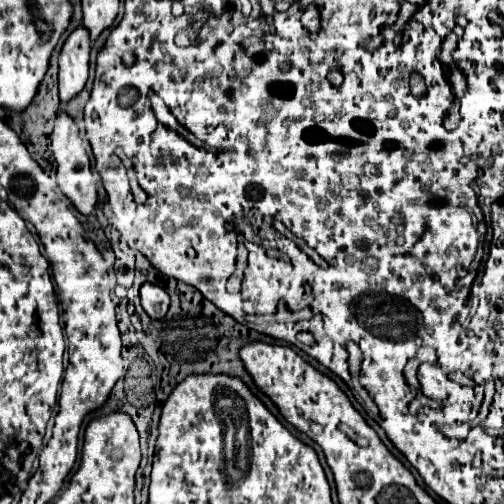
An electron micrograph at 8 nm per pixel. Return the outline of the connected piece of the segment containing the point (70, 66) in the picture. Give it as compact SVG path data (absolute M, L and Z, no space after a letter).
M80 24L64 42L58 56L58 86L60 100L68 102L76 96L88 80L88 60L90 60L90 32Z

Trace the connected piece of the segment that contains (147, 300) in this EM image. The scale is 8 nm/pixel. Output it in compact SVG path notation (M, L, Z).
M144 282L142 288L140 288L140 300L142 300L142 308L146 310L146 314L150 318L162 318L162 316L166 316L168 304L170 304L170 296L158 284Z

